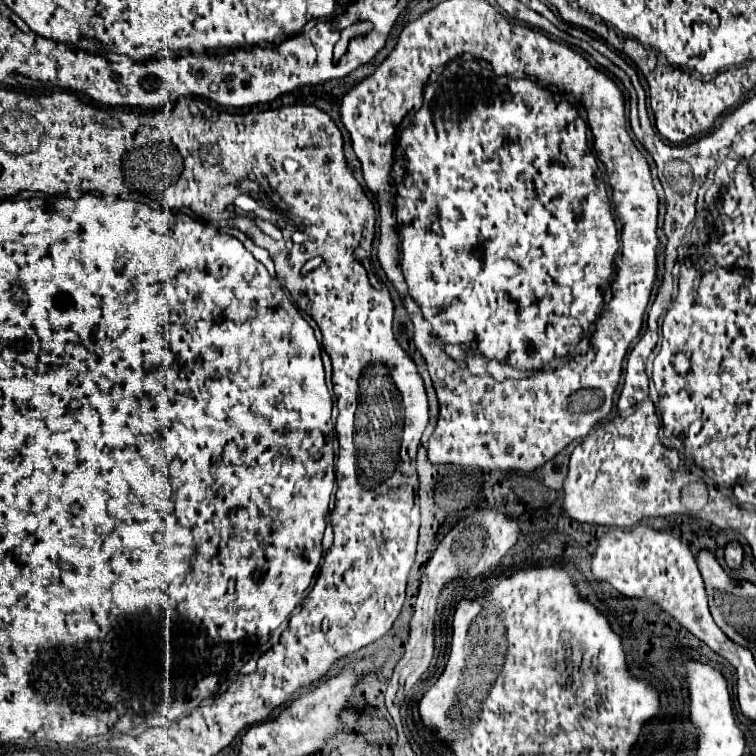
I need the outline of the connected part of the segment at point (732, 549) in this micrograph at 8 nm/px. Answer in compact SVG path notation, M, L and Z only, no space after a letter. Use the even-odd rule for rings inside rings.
M731 542L731 544L725 548L725 564L727 564L731 570L735 570L735 568L741 566L741 562L743 562L743 548L741 548L741 544Z

